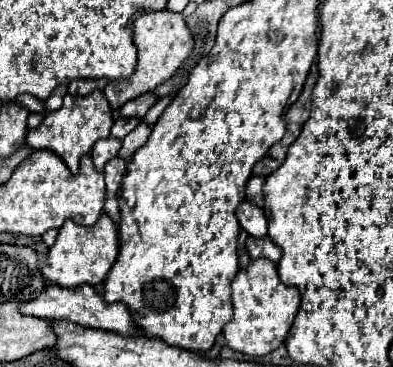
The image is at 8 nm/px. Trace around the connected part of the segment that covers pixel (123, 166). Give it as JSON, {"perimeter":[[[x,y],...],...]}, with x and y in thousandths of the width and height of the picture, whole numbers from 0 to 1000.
{"perimeter":[[[293,428],[282,439],[272,439],[267,450],[267,499],[272,499],[272,537],[293,537],[308,504],[313,477],[323,471],[323,433]]]}

